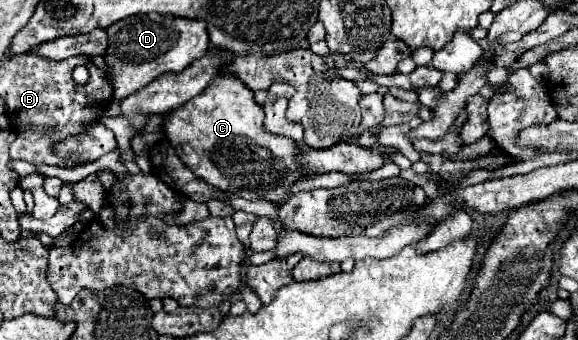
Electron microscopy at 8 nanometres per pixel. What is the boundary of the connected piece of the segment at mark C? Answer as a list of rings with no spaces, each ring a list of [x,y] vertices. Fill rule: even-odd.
[[[228,56],[228,62],[198,96],[166,114],[164,132],[178,158],[204,182],[246,200],[270,200],[276,204],[296,182],[292,152],[296,152],[298,144],[264,130],[262,106],[254,102],[252,90],[226,70],[232,66],[232,58]]]

